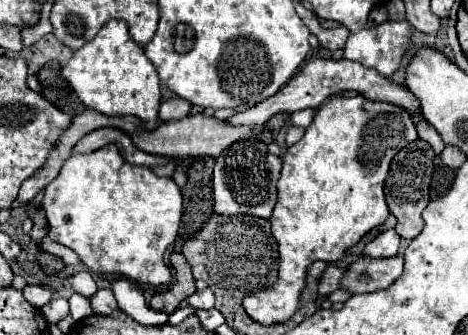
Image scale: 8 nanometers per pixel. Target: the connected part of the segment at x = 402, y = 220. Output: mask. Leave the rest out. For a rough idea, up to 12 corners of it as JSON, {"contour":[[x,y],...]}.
{"contour":[[401,148],[385,180],[395,230],[413,240],[429,204],[433,150]]}

